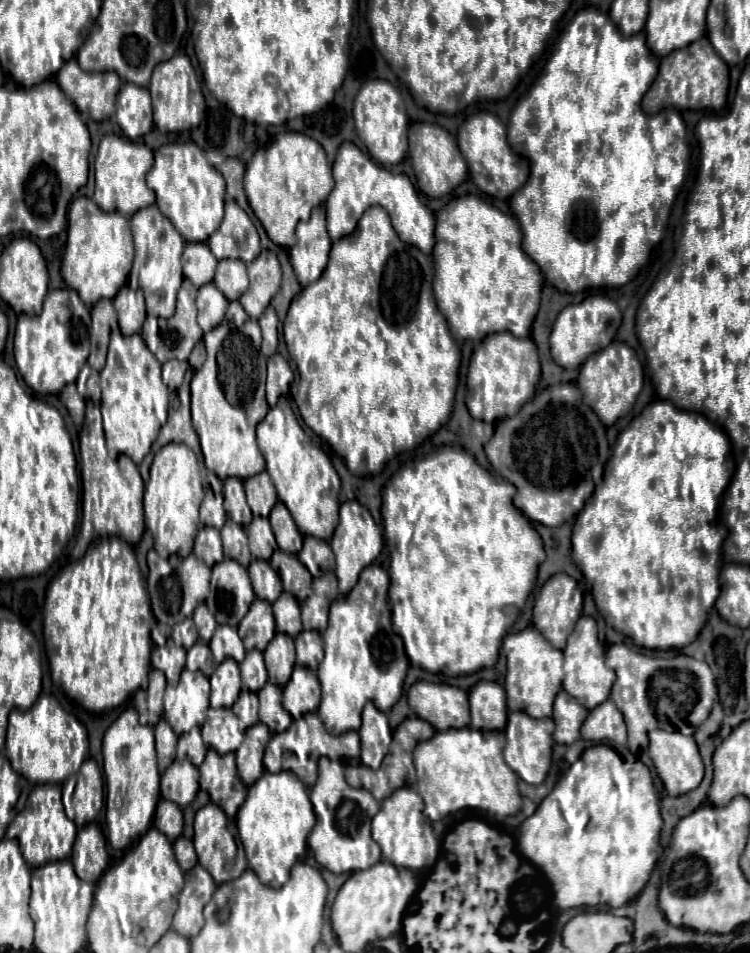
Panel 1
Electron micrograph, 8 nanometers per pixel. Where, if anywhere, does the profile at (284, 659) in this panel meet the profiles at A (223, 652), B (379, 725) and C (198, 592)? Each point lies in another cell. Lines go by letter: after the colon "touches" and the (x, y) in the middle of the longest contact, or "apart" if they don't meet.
A: apart
B: apart
C: apart

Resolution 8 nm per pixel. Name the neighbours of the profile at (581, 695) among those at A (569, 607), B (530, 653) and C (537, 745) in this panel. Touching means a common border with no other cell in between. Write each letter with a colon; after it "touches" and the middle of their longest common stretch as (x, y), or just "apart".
A: touches (570, 633)
B: touches (561, 670)
C: apart

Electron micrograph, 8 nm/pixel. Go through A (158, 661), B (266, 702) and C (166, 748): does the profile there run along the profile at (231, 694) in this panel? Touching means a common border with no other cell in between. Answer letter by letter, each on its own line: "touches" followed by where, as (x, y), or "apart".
A: apart
B: apart
C: apart

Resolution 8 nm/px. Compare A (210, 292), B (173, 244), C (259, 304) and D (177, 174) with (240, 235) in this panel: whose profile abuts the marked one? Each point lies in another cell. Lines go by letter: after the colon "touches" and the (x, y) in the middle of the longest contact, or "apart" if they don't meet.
A: apart
B: apart
C: touches (256, 257)
D: touches (221, 220)

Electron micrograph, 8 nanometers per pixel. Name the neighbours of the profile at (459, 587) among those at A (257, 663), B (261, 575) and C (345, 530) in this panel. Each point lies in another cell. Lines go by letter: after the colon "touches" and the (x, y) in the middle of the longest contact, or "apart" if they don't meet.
A: apart
B: apart
C: touches (383, 535)

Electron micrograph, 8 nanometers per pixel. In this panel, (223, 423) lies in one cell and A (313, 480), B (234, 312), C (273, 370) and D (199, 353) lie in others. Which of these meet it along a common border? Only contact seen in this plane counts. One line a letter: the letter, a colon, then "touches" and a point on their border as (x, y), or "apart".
A: touches (257, 442)
B: touches (240, 326)
C: touches (264, 384)
D: touches (205, 356)

